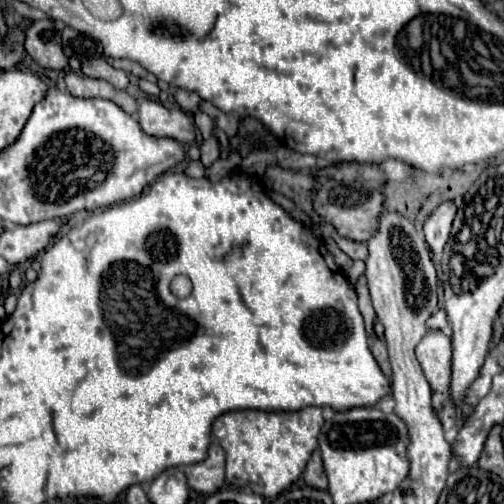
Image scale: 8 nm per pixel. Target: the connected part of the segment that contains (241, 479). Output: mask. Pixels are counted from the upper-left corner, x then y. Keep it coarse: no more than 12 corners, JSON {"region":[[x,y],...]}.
{"region":[[319,406],[237,410],[213,422],[227,482],[265,498],[301,476]]}

